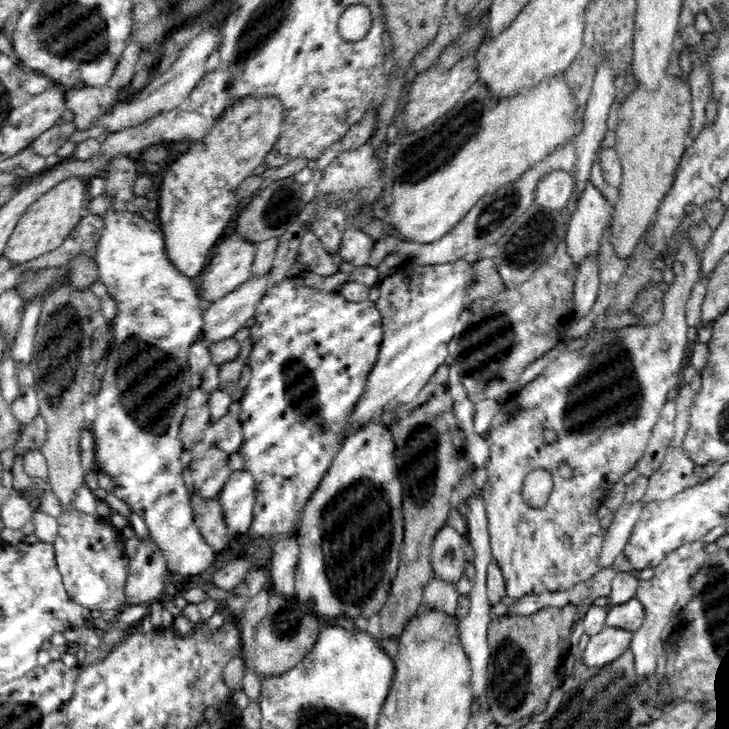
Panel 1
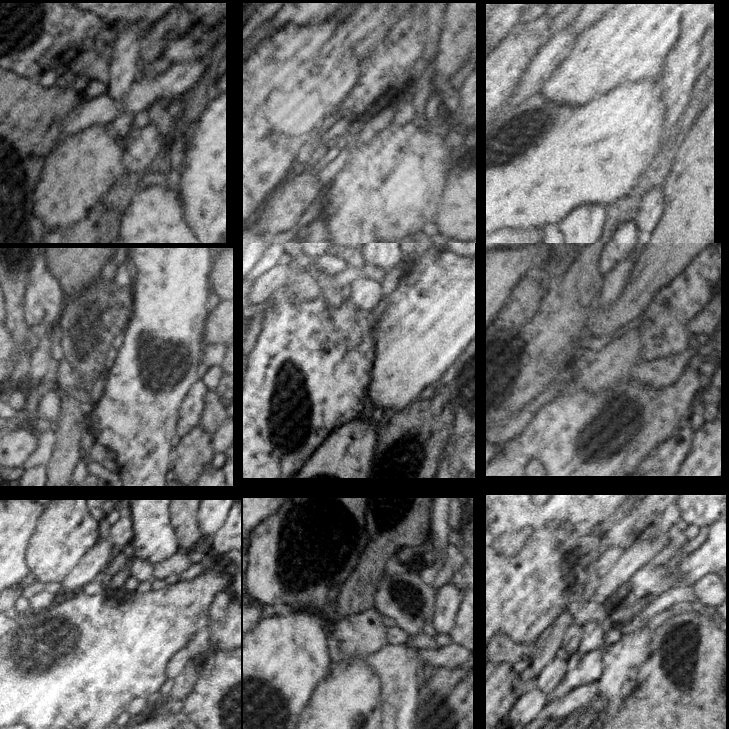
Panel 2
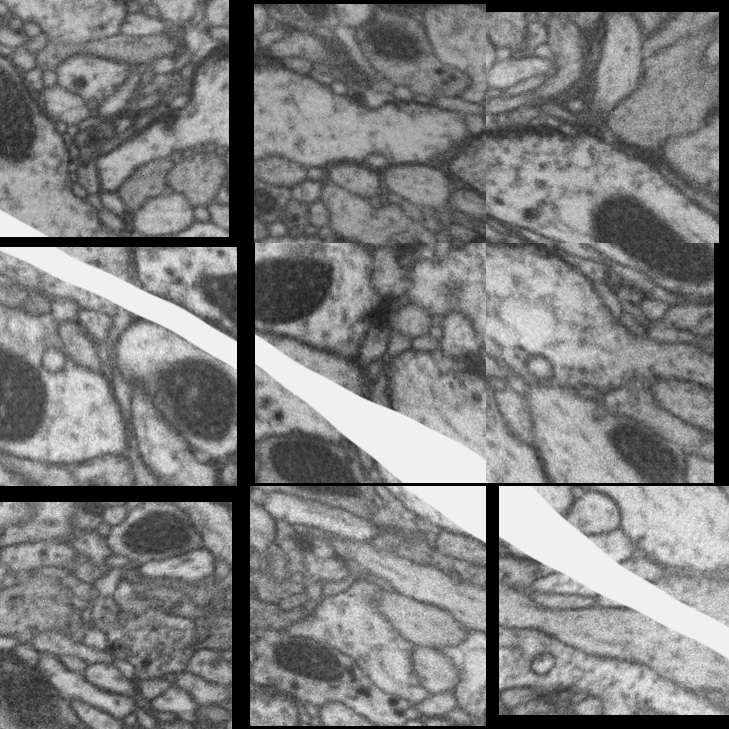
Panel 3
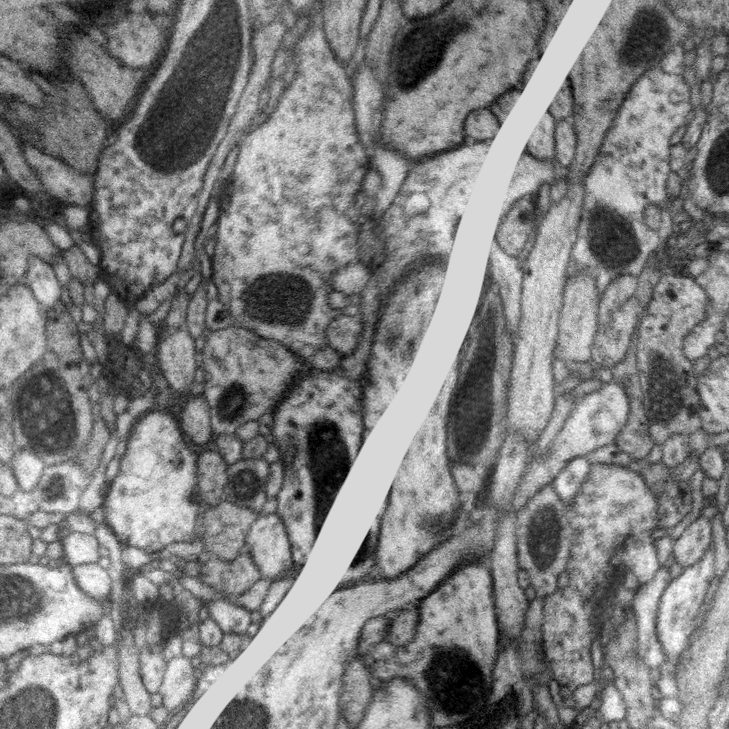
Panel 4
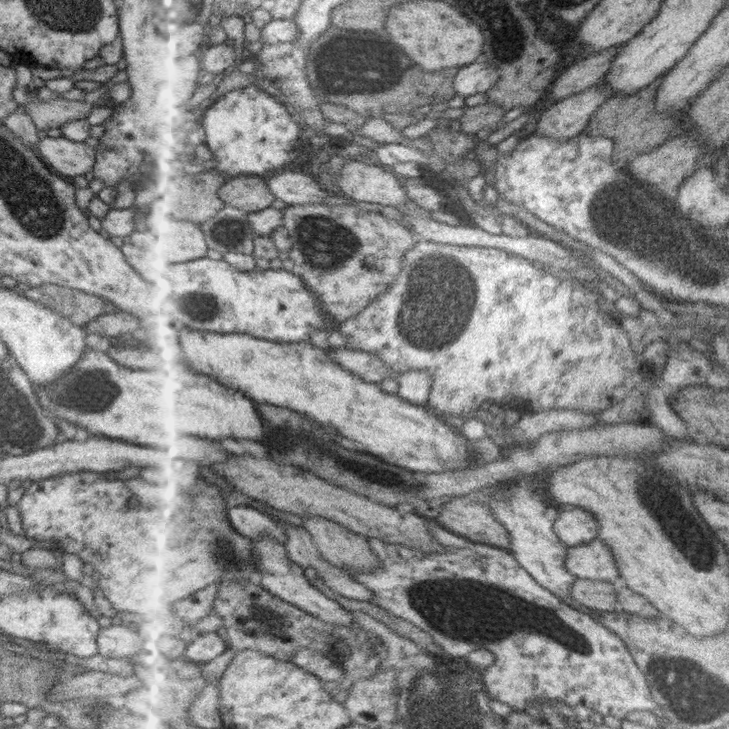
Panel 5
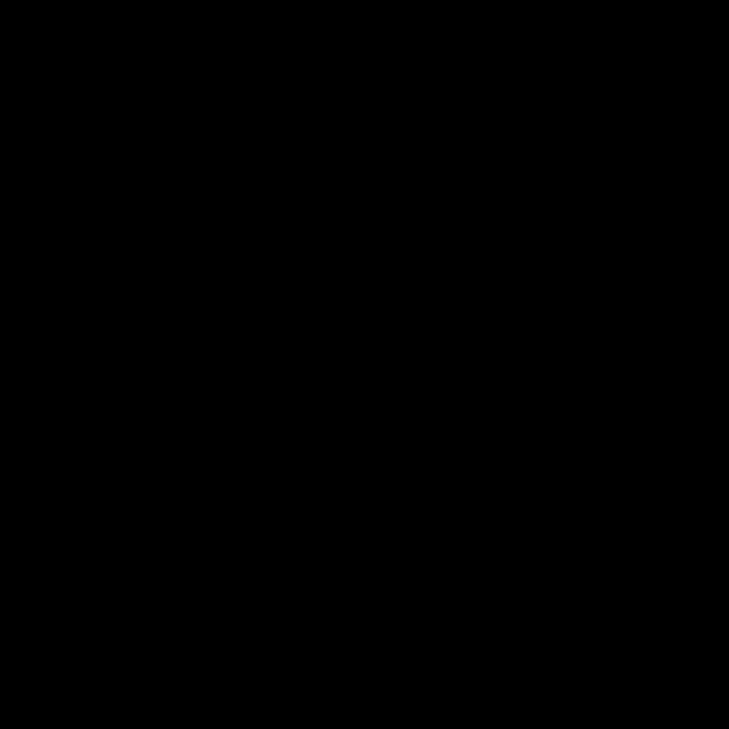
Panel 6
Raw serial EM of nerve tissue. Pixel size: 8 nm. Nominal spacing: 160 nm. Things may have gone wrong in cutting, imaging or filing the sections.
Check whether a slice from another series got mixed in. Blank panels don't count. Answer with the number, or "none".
none

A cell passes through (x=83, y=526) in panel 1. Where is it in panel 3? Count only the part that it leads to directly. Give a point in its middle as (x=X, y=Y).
(x=92, y=77)

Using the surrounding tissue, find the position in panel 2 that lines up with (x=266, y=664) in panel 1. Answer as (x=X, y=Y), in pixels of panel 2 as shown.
(x=202, y=648)

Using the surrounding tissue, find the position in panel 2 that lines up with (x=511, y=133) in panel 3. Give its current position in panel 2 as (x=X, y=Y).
(x=185, y=140)

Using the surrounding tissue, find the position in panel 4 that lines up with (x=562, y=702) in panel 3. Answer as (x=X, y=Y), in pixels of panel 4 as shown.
(x=661, y=158)

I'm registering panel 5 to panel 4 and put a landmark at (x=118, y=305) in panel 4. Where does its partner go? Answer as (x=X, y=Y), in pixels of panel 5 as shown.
(x=459, y=147)

